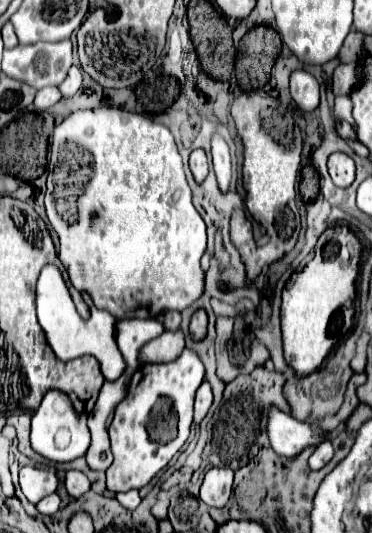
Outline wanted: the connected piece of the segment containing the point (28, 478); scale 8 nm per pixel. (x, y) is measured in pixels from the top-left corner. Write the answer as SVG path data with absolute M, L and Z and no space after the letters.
M28 465L20 469L20 487L30 503L38 503L44 495L56 491L58 477L52 471Z

